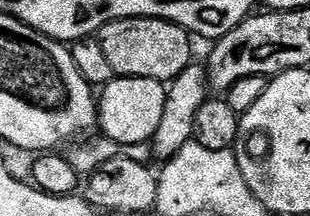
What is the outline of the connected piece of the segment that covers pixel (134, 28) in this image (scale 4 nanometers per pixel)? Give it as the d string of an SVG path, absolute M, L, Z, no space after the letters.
M115 19L101 29L98 38L110 69L114 69L117 77L146 77L167 85L194 63L193 36L185 27L165 19Z

